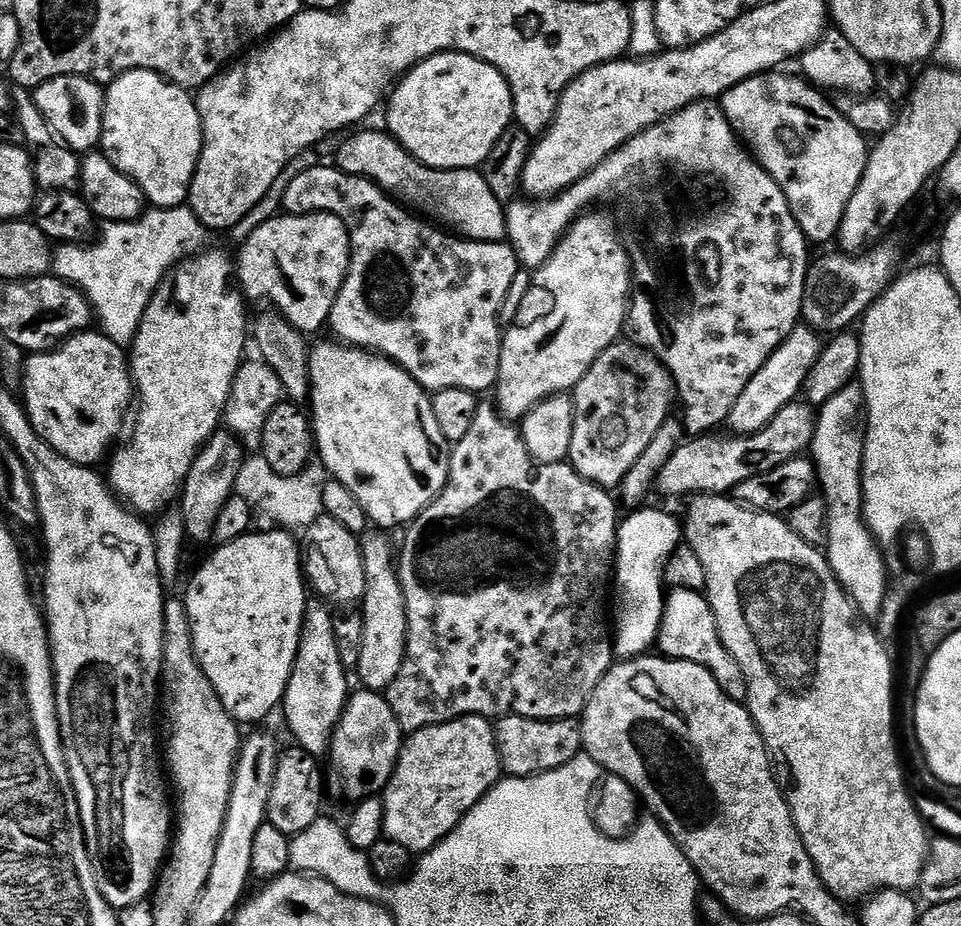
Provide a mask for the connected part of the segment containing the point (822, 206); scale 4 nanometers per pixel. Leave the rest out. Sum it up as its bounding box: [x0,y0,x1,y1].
[722,70,870,245]

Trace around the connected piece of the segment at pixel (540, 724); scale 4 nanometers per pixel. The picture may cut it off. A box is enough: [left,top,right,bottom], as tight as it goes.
[495,716,582,777]

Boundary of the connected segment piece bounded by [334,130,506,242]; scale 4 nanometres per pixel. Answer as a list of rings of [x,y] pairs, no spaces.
[[[384,130],[354,133],[337,150],[334,164],[343,172],[372,180],[393,200],[401,205],[411,206],[417,213],[439,222],[445,229],[461,237],[493,242],[505,239],[504,214],[506,208],[503,203],[500,205],[501,197],[487,184],[483,171],[476,168],[426,166],[420,160],[415,160],[392,135]]]

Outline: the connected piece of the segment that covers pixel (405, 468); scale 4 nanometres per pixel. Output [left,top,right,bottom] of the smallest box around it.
[307,342,447,528]

